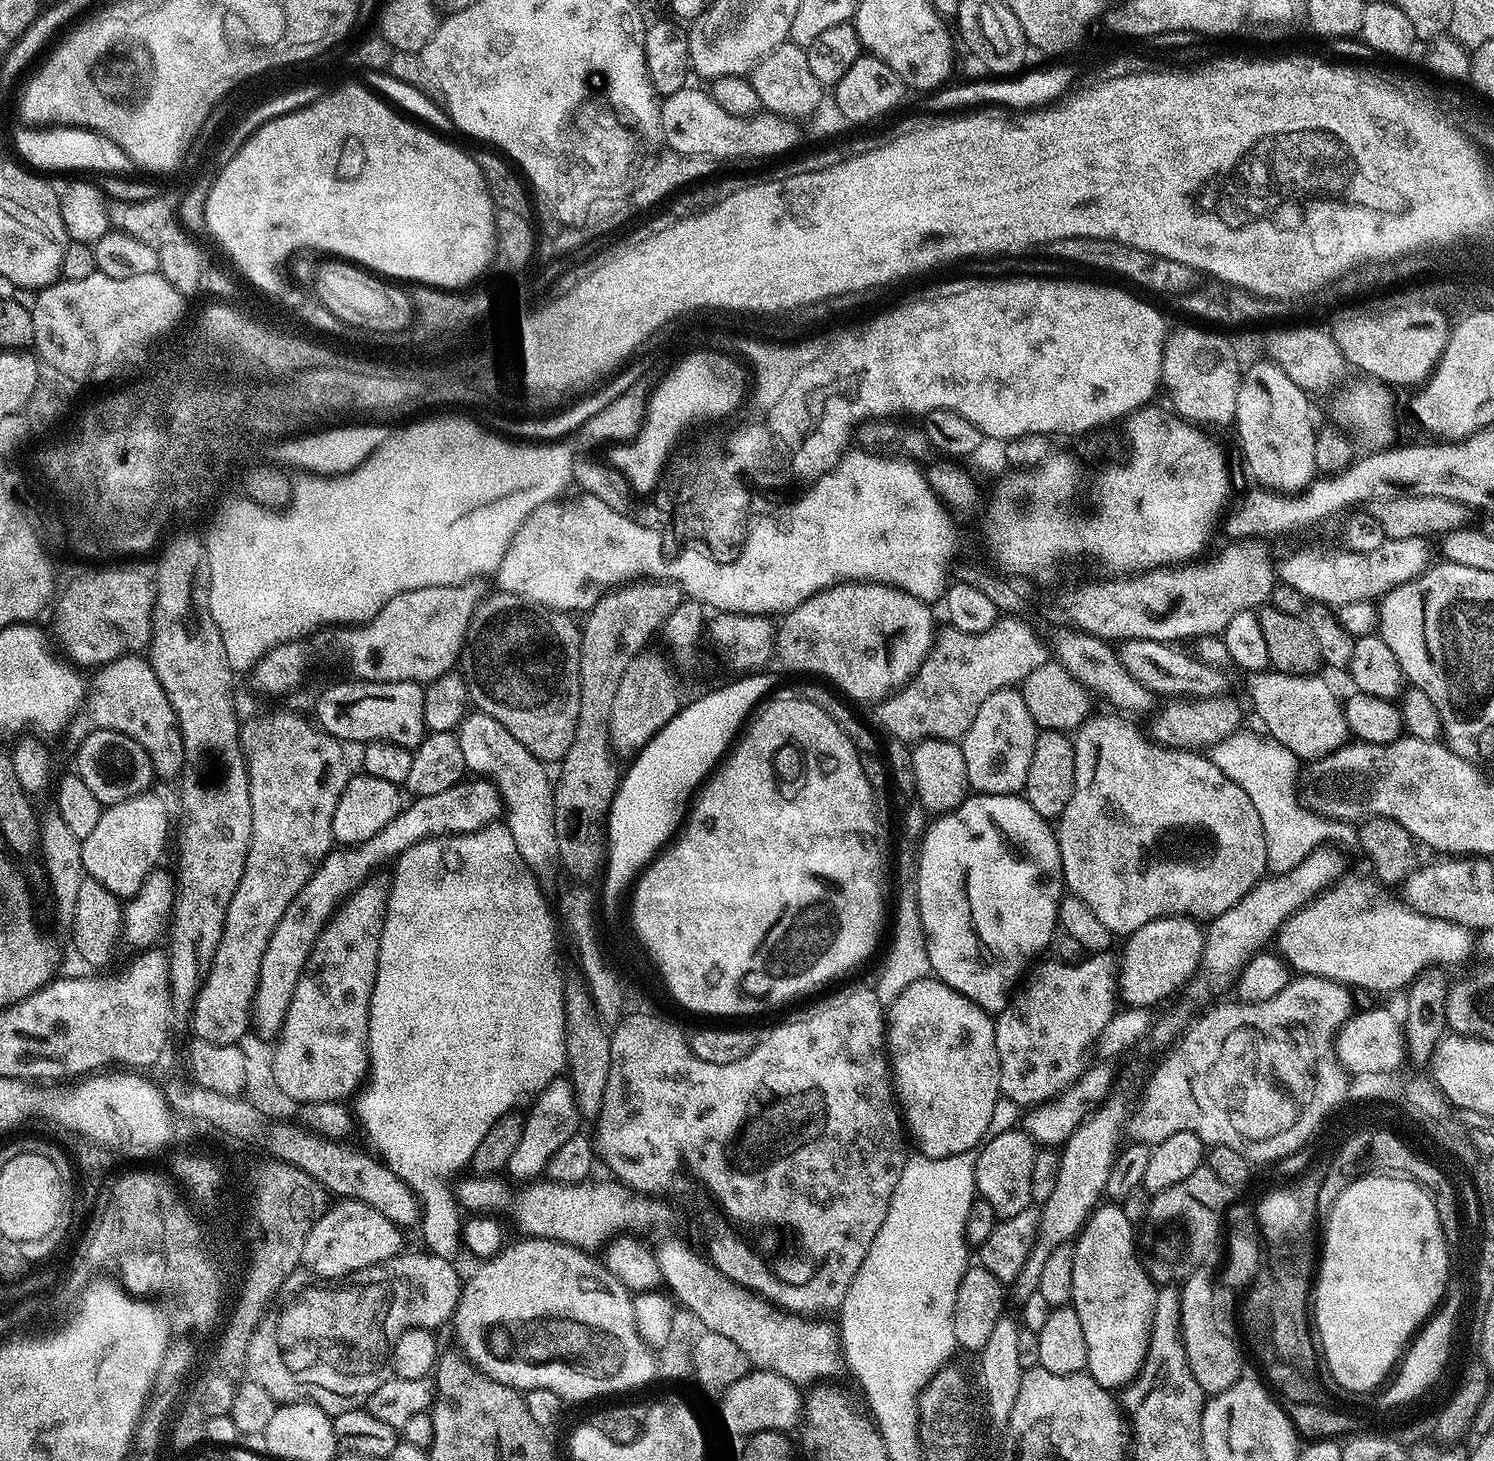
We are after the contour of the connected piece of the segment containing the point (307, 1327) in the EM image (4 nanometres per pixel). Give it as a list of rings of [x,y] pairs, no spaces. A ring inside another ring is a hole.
[[[419,1250],[420,1252],[405,1251],[403,1254],[390,1257],[380,1264],[370,1265],[366,1269],[352,1272],[344,1279],[319,1279],[314,1278],[313,1273],[308,1270],[297,1270],[292,1272],[284,1280],[278,1293],[278,1303],[271,1310],[265,1312],[260,1324],[254,1330],[254,1334],[248,1343],[248,1359],[246,1361],[247,1375],[258,1382],[265,1390],[280,1404],[294,1404],[298,1400],[306,1400],[317,1404],[330,1417],[342,1414],[346,1410],[354,1410],[361,1407],[362,1401],[374,1390],[378,1390],[381,1380],[385,1379],[386,1372],[380,1367],[389,1363],[392,1348],[406,1334],[406,1330],[411,1328],[431,1328],[439,1329],[439,1324],[444,1324],[453,1319],[456,1314],[456,1307],[460,1301],[460,1289],[462,1287],[462,1276],[456,1273],[456,1264],[446,1258],[438,1258],[433,1252]]]

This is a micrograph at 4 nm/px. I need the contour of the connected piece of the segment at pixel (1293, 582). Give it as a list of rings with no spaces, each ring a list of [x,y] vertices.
[[[1425,537],[1384,539],[1374,550],[1356,552],[1347,546],[1340,548],[1300,548],[1276,564],[1274,571],[1279,583],[1294,586],[1305,601],[1317,600],[1320,604],[1332,604],[1333,609],[1346,602],[1359,600],[1379,601],[1391,588],[1398,588],[1402,582],[1413,580],[1428,571],[1428,548]]]

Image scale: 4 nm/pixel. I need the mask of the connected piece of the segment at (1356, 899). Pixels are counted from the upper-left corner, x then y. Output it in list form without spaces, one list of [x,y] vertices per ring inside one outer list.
[[[1344,874],[1288,917],[1276,932],[1274,943],[1280,947],[1279,955],[1289,969],[1306,976],[1321,976],[1352,990],[1396,992],[1399,988],[1407,989],[1424,968],[1460,964],[1475,950],[1477,933],[1473,929],[1416,912],[1399,895],[1391,896],[1392,892],[1384,884],[1369,879]]]

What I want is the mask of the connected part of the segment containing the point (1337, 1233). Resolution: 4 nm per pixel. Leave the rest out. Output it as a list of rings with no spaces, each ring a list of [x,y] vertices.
[[[1387,1174],[1382,1180],[1349,1182],[1338,1194],[1322,1228],[1322,1255],[1318,1260],[1318,1275],[1314,1280],[1314,1328],[1316,1324],[1316,1332],[1320,1335],[1318,1348],[1324,1357],[1327,1375],[1332,1375],[1344,1387],[1345,1393],[1350,1394],[1355,1388],[1370,1389],[1370,1385],[1376,1384],[1376,1380],[1380,1380],[1380,1376],[1384,1376],[1384,1368],[1388,1368],[1388,1364],[1392,1364],[1394,1350],[1398,1350],[1400,1343],[1411,1337],[1410,1325],[1416,1324],[1417,1318],[1424,1316],[1424,1311],[1432,1307],[1434,1294],[1439,1294],[1440,1283],[1442,1283],[1442,1246],[1440,1242],[1443,1238],[1442,1226],[1439,1224],[1432,1196],[1411,1178],[1405,1178],[1400,1174]]]

